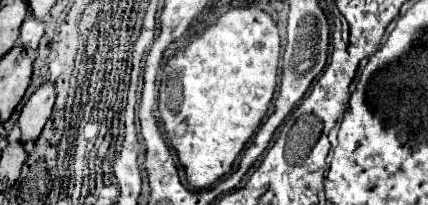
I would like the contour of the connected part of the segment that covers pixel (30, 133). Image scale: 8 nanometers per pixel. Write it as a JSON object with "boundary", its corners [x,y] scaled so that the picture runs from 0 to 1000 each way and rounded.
{"boundary":[[[70,483],[56,522],[51,522],[51,551],[47,551],[47,590],[42,590],[42,620],[51,639],[47,659],[47,688],[61,698],[61,688],[79,688],[98,620],[103,620],[103,532],[98,532],[98,493],[93,483]]]}

